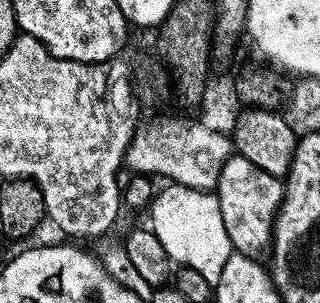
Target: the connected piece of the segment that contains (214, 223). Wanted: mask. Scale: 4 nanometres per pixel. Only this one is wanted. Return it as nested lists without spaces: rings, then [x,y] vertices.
[[[167,185],[156,194],[150,208],[150,230],[155,232],[157,241],[165,245],[172,264],[197,269],[206,281],[214,285],[225,269],[225,261],[233,253],[229,233],[225,233],[225,221],[221,221],[221,205],[218,194],[198,191],[192,187]]]

